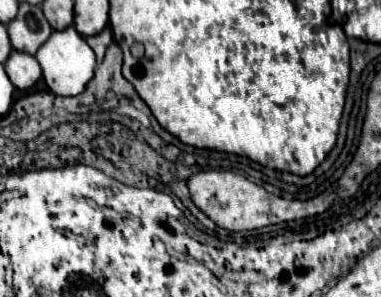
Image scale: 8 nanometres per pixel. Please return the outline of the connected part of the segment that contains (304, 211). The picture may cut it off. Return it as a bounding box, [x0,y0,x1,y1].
[188,171,330,231]

